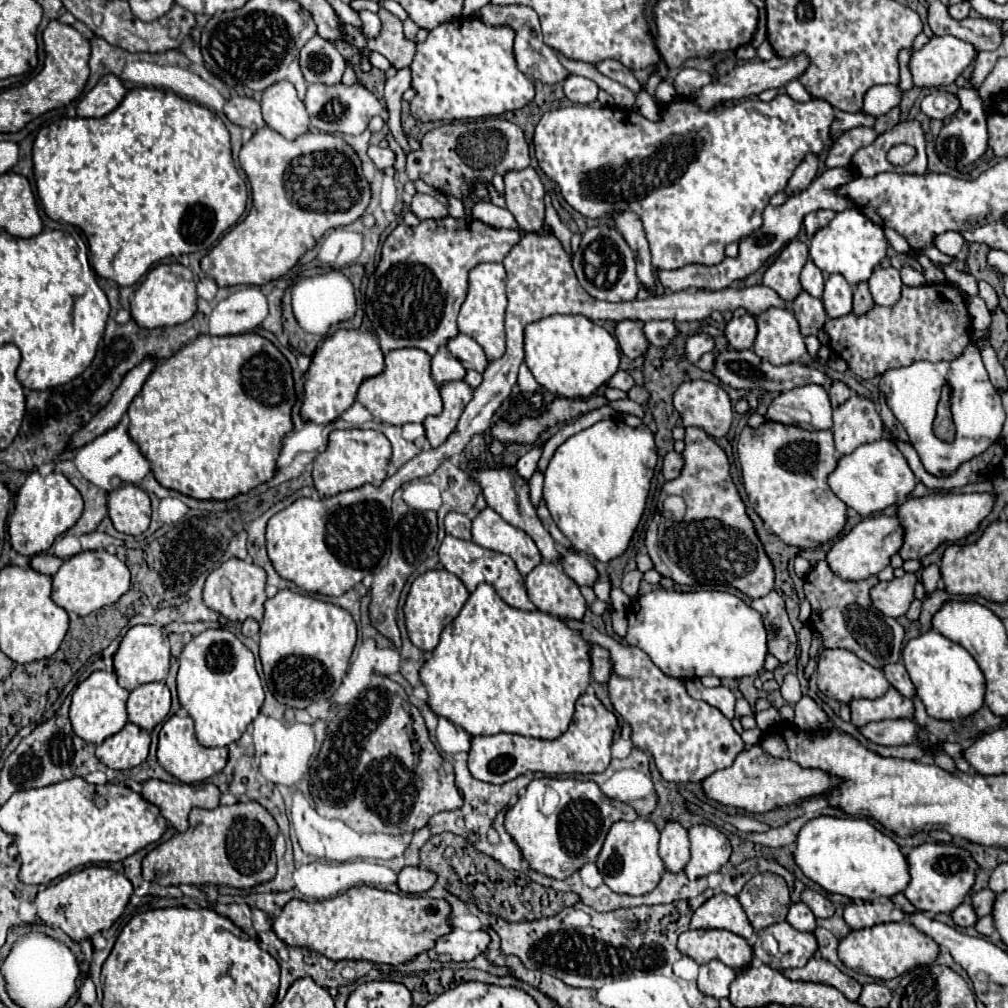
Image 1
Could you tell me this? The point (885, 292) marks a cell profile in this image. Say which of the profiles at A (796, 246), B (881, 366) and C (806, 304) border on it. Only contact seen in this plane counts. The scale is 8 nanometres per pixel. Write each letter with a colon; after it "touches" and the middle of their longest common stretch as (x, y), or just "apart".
A: apart
B: touches (893, 304)
C: apart

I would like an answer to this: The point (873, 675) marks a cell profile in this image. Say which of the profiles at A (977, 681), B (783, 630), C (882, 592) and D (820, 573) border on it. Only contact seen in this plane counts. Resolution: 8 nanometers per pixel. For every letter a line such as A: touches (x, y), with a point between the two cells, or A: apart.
A: apart
B: apart
C: apart
D: touches (854, 654)

